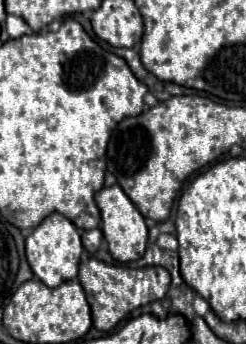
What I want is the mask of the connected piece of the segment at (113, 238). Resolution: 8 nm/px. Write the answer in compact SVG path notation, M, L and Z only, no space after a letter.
M118 184L102 188L100 192L96 192L96 204L102 214L102 234L108 242L110 254L120 262L130 262L130 260L142 258L146 244L148 244L148 226L146 226L144 216L132 204L132 200L124 194L124 190Z

